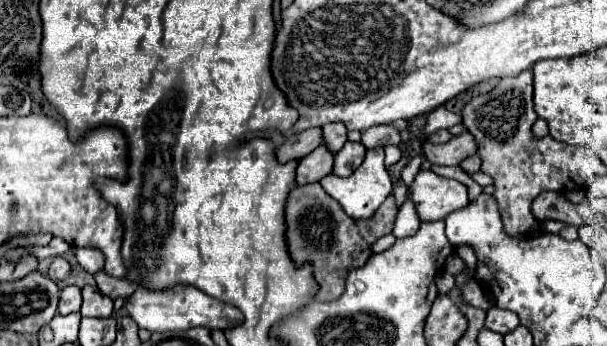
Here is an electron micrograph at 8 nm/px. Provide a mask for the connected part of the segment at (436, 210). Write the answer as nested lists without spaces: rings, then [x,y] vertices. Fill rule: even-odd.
[[[420,170],[408,188],[420,222],[446,218],[450,212],[468,204],[468,190],[458,180],[442,178],[432,170]]]

